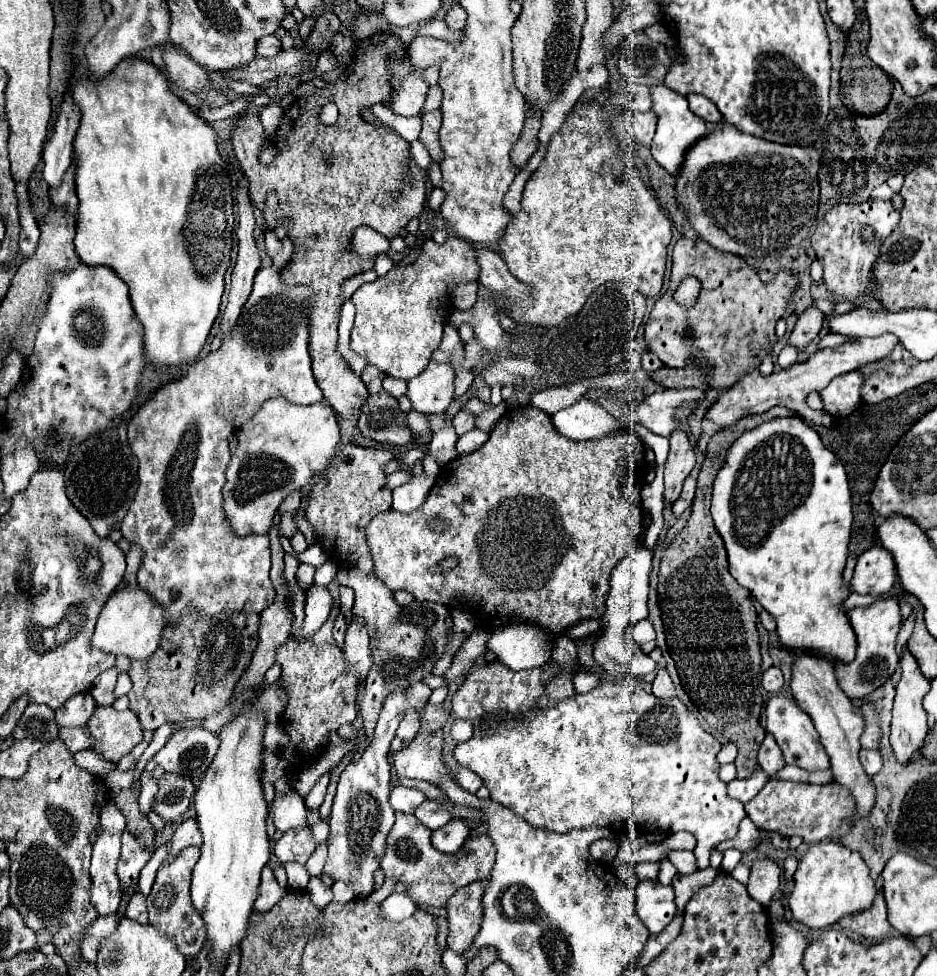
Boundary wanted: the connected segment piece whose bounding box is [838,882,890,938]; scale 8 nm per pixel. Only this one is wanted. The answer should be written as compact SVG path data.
M878 882L878 894L876 894L876 902L872 902L872 906L860 914L848 914L848 918L840 918L838 922L840 928L846 930L854 930L862 936L868 938L884 938L886 934L890 934L890 924L886 920L886 902L884 902L884 894L882 894L882 884Z

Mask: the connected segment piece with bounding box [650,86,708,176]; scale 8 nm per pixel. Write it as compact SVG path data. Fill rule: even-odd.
M654 86L650 88L650 94L654 98L654 106L652 110L658 114L658 128L656 128L656 136L652 140L652 158L672 176L680 174L680 166L684 164L684 154L688 152L688 148L692 148L692 144L696 144L700 138L708 136L708 128L706 122L702 118L698 118L696 114L690 112L686 96L666 88L666 86Z

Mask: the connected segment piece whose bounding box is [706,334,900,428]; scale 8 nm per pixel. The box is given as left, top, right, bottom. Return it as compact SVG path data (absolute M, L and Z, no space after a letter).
M882 334L876 338L858 338L854 342L844 342L842 346L836 348L824 348L818 350L814 356L810 356L806 362L794 364L788 370L780 370L768 378L760 376L758 370L750 372L746 378L742 378L738 384L734 384L728 392L720 394L716 404L706 412L706 418L720 424L720 426L732 426L734 422L738 422L740 418L748 416L748 414L762 414L774 406L786 406L790 410L796 410L804 420L810 420L818 426L826 426L830 428L833 425L833 417L824 412L824 410L810 410L810 408L802 408L804 406L804 398L810 392L820 392L824 386L828 386L828 382L840 374L852 372L862 368L864 364L882 360L886 356L890 356L890 352L894 350L894 346L900 344L900 338L894 334Z

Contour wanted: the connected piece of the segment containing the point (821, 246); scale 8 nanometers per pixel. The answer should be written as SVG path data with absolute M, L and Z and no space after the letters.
M868 198L860 204L836 204L824 214L822 222L812 234L812 248L824 268L824 284L836 298L870 298L868 278L872 278L872 264L880 254L882 242L890 236L898 220L900 210L892 206L892 200L882 198Z

